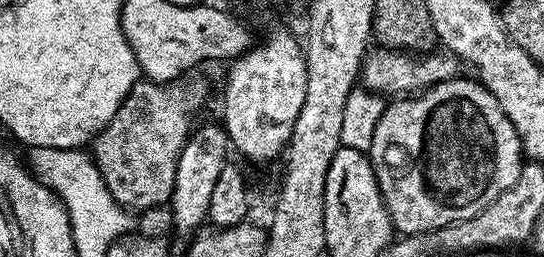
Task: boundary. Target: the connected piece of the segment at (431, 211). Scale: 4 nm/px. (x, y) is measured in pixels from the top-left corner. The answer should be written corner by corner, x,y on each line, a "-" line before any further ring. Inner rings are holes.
455,77
438,83
411,97
396,97
385,106
382,117
374,129
373,143
366,152
368,160
372,162
372,168
378,181
378,189
384,198
384,204
388,210
388,216
392,218
392,226
401,236
424,235
428,231
437,231
439,227
445,227
451,223
461,223
467,219
473,219
478,213
482,213
504,190
508,190
519,179
522,166
522,152
520,150
520,138
514,129
510,118
499,108
495,100
483,84
475,78
462,79

